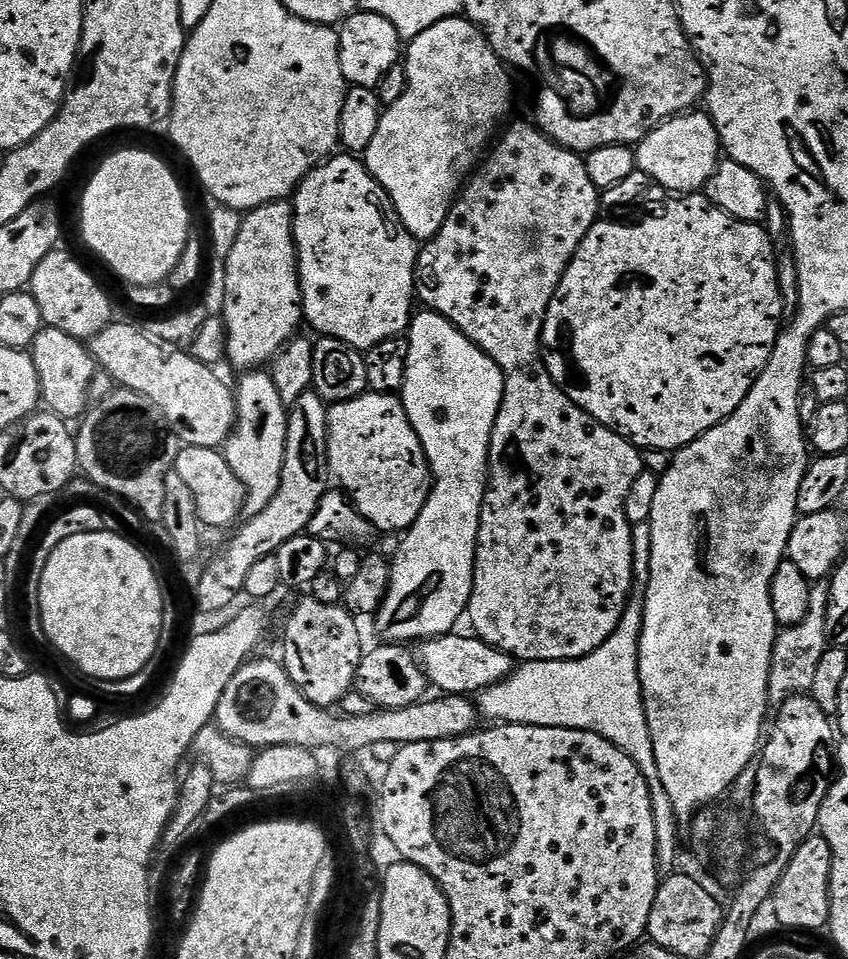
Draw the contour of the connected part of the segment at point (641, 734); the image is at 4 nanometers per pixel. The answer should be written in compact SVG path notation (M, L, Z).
M640 598L628 601L620 624L588 656L577 660L530 660L521 663L505 680L484 689L478 696L478 712L481 717L489 716L489 721L505 724L533 724L543 728L577 728L598 734L614 746L618 746L642 770L648 780L648 789L653 798L663 793L662 778L658 774L658 762L654 760L654 742L650 742L650 726L646 722L644 695L638 674L640 639L644 625L644 602Z

